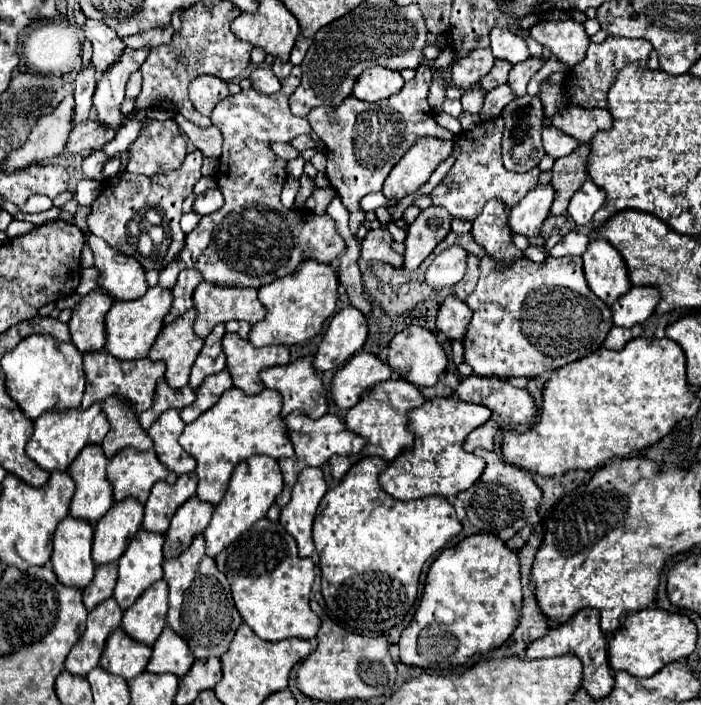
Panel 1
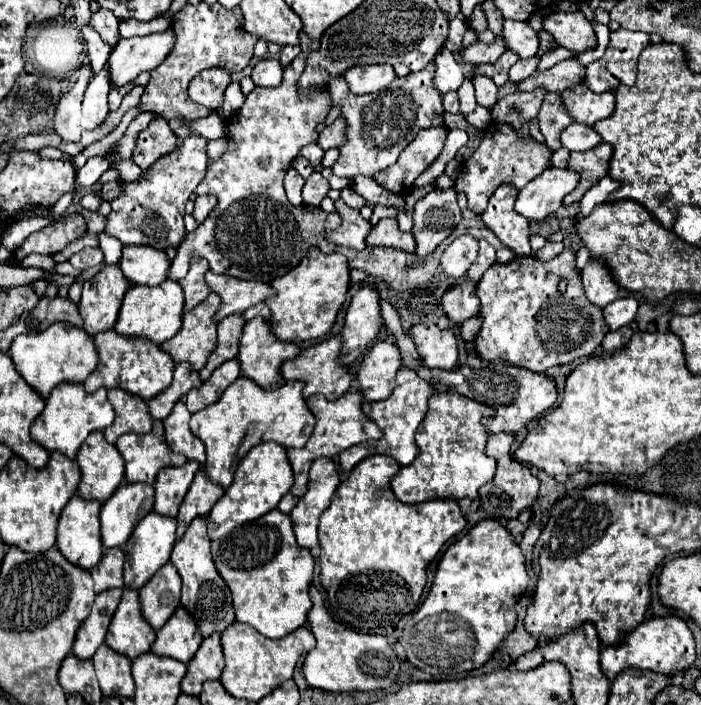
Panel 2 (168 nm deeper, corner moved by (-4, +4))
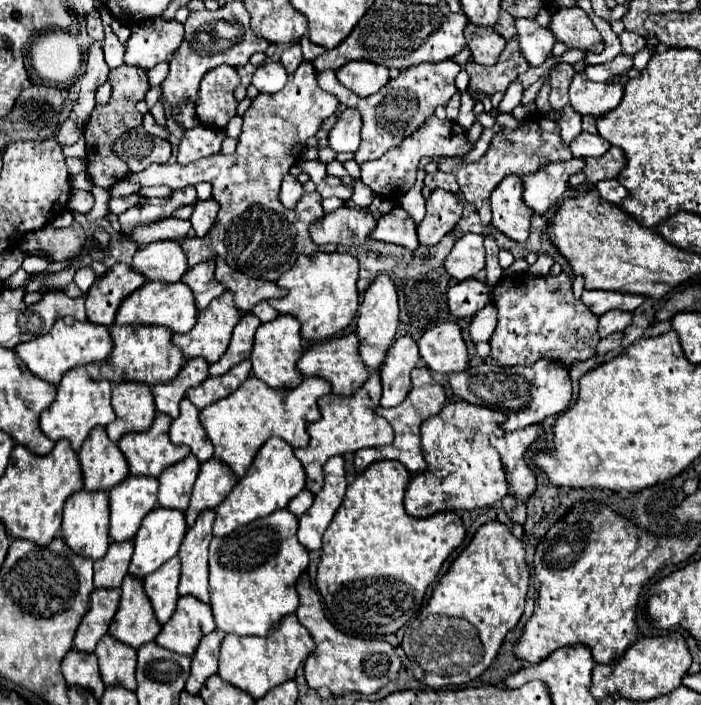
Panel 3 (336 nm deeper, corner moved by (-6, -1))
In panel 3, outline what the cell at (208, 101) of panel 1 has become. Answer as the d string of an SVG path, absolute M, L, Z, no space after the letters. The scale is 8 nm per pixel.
M218 65L210 73L206 73L200 81L200 93L196 99L196 117L198 123L208 127L208 129L218 129L224 131L228 121L236 115L236 105L238 101L234 99L234 89L240 85L240 75L236 73L234 67L230 65Z

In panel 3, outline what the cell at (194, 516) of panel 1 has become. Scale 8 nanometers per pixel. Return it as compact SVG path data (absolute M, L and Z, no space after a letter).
M212 457L210 461L204 461L186 511L188 527L194 525L200 511L218 507L232 491L236 481L238 479L234 477L234 473L230 473L230 467L222 465L222 461L218 461L216 457Z

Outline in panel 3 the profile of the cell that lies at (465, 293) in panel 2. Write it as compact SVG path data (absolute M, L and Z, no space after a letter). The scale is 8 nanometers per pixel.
M478 279L460 281L448 289L448 309L454 317L474 317L484 305L488 305L488 285Z

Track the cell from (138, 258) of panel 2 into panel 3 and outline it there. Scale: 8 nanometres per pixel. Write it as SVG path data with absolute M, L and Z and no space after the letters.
M156 241L136 251L132 267L148 281L176 283L188 271L188 261L178 241Z

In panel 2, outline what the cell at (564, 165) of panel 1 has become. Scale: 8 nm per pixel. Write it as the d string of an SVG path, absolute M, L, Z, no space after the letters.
M604 142L586 152L570 152L566 168L580 174L580 186L564 198L564 206L578 202L584 196L584 192L592 184L596 184L596 180L600 180L608 174L610 156L612 156L612 146L604 144Z

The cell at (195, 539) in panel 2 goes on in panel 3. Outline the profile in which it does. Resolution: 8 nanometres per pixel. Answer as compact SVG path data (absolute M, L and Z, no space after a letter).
M206 509L206 513L198 515L198 521L188 529L178 557L182 561L182 575L178 593L194 595L200 601L208 603L208 545L212 539L212 523L214 511Z

